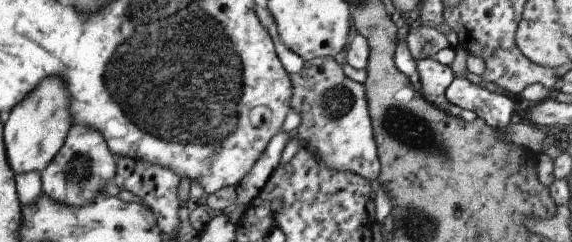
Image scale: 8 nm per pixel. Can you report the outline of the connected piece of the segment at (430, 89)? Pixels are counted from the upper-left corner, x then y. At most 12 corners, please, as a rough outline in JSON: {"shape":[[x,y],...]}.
{"shape":[[431,58],[415,63],[420,92],[442,113],[470,122],[476,113],[446,101],[449,65]]}

